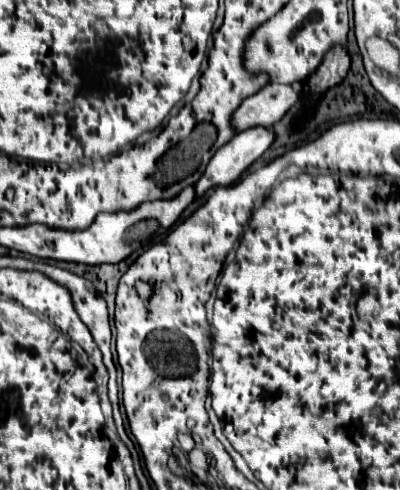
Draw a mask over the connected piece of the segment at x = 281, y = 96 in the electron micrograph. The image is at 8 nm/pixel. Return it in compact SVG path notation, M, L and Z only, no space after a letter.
M268 84L234 110L230 124L234 132L256 126L272 128L296 102L300 102L300 90L284 84Z

